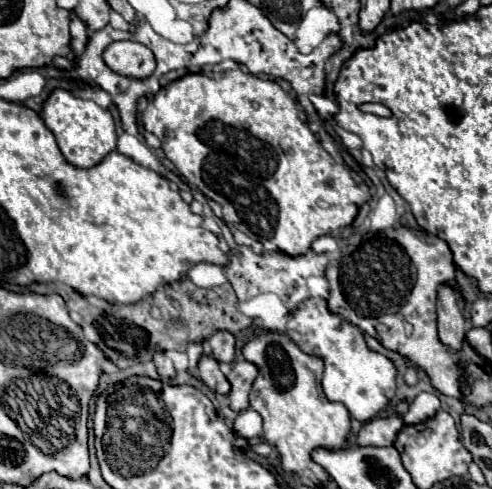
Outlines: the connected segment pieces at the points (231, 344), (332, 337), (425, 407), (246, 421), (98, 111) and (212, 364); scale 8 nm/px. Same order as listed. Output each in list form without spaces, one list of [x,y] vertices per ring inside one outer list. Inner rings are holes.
[[[217,331],[211,339],[211,349],[213,349],[213,357],[219,363],[233,363],[235,359],[235,337],[229,331]]]
[[[321,297],[307,299],[301,309],[293,313],[293,319],[285,329],[287,337],[299,345],[307,355],[323,359],[323,391],[329,401],[343,403],[351,417],[361,423],[375,419],[391,399],[395,397],[395,367],[393,363],[367,347],[361,331],[355,325],[343,321],[327,309],[327,301]]]
[[[419,393],[413,403],[409,405],[403,421],[405,425],[415,425],[415,423],[423,423],[425,419],[433,417],[437,411],[441,409],[441,403],[437,399],[437,395],[433,393]]]
[[[253,409],[241,411],[235,419],[235,433],[245,439],[261,437],[261,415]]]
[[[55,89],[41,105],[41,119],[53,131],[63,157],[75,167],[85,167],[85,169],[93,167],[107,153],[115,151],[115,143],[117,143],[115,121],[111,113],[99,107],[95,101],[81,99],[67,89]]]
[[[201,357],[201,361],[199,361],[199,379],[209,389],[213,389],[215,393],[221,393],[221,395],[227,395],[229,389],[231,389],[227,377],[221,373],[219,363],[213,357]]]

